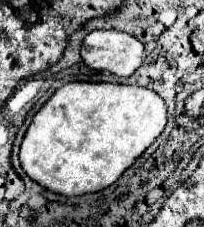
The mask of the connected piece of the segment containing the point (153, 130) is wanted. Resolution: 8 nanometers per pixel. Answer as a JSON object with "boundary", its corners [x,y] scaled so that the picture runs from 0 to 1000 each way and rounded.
{"boundary":[[[314,366],[167,507],[98,639],[98,718],[147,789],[294,859],[471,850],[588,771],[814,559],[814,463],[775,410],[598,366]]]}

